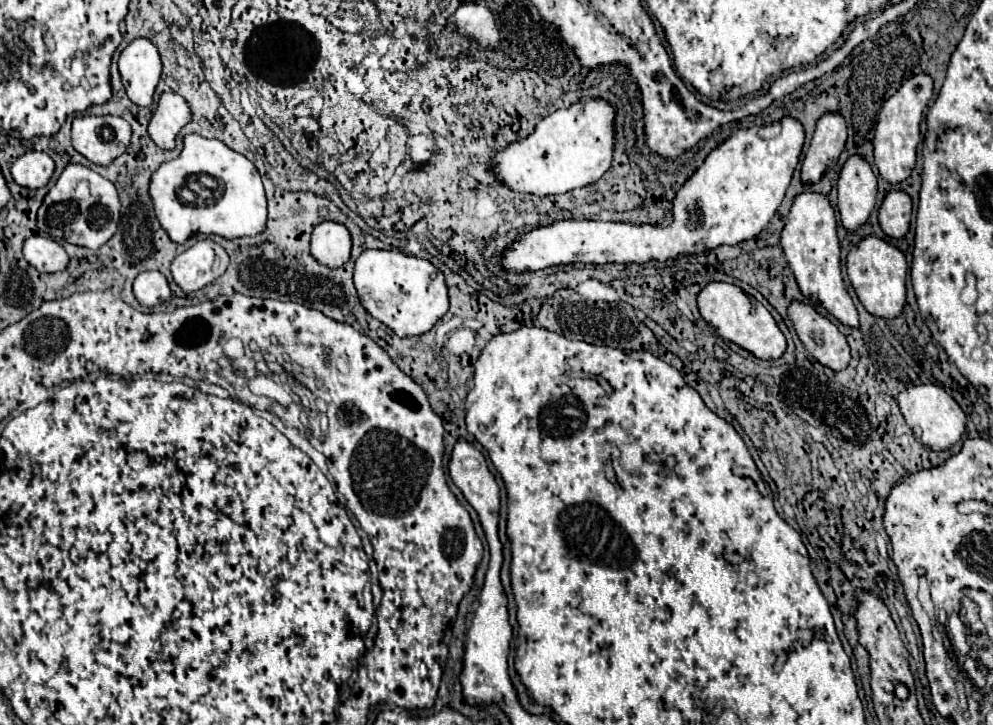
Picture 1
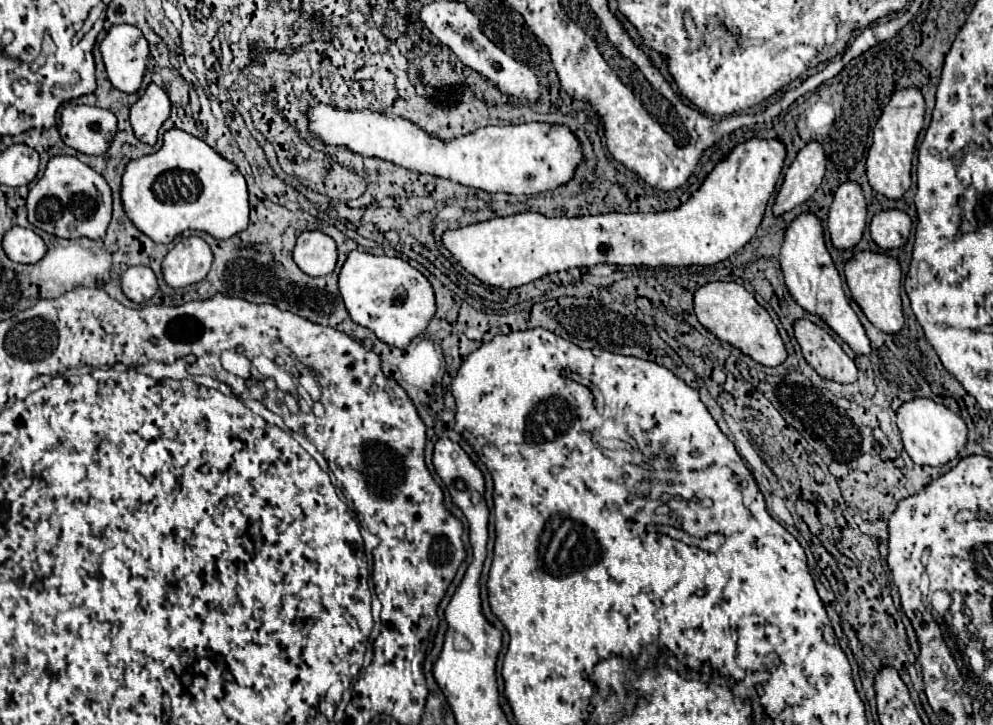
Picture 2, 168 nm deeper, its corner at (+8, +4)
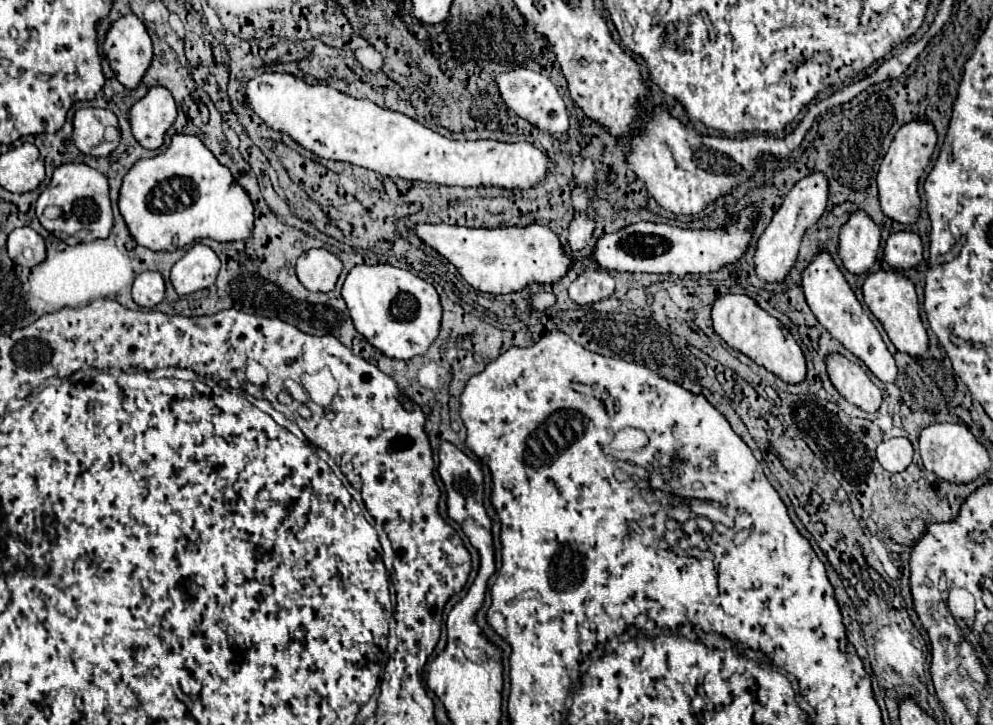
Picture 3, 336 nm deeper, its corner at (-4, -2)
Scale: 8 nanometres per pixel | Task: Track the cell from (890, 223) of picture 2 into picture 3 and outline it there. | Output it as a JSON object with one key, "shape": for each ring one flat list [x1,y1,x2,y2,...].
{"shape":[[912,231,892,233,884,245,884,261,898,271,916,267,922,261,922,241]]}

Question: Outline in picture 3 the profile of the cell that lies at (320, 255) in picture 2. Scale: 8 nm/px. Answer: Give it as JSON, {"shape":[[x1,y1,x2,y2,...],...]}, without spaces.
{"shape":[[310,249,298,257,298,281,312,293,328,293,334,289,342,263,326,249]]}

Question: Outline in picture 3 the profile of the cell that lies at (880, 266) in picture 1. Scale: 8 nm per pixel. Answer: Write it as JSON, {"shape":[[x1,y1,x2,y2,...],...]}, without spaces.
{"shape":[[876,271,870,273,864,281,864,301,874,317,882,323,886,335,894,343,900,353,908,353,912,357,920,357,928,349,928,333,920,321,920,307,914,285,898,271]]}

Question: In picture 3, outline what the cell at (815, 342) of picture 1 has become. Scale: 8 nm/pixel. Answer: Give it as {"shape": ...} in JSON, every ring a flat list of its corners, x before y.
{"shape":[[838,353,830,355,826,365,832,385,848,403,860,407,866,413,876,413,880,409,882,393,860,365,848,361]]}

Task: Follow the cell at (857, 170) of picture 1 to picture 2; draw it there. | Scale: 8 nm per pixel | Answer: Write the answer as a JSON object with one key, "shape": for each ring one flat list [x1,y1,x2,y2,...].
{"shape":[[856,181,840,183,828,213,828,231,836,249,852,249,866,227,866,199]]}

